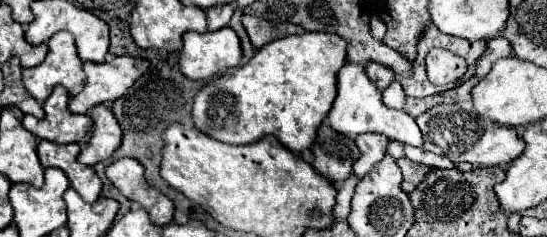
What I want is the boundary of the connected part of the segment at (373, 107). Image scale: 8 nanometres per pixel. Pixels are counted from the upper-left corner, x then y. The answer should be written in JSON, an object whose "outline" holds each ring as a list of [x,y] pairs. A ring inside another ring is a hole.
{"outline":[[[345,63],[337,75],[337,97],[335,103],[327,115],[329,125],[347,137],[357,137],[361,133],[383,133],[389,139],[421,147],[423,145],[422,133],[413,117],[409,117],[403,111],[389,109],[381,101],[381,91],[369,81],[365,67],[357,63]]]}

